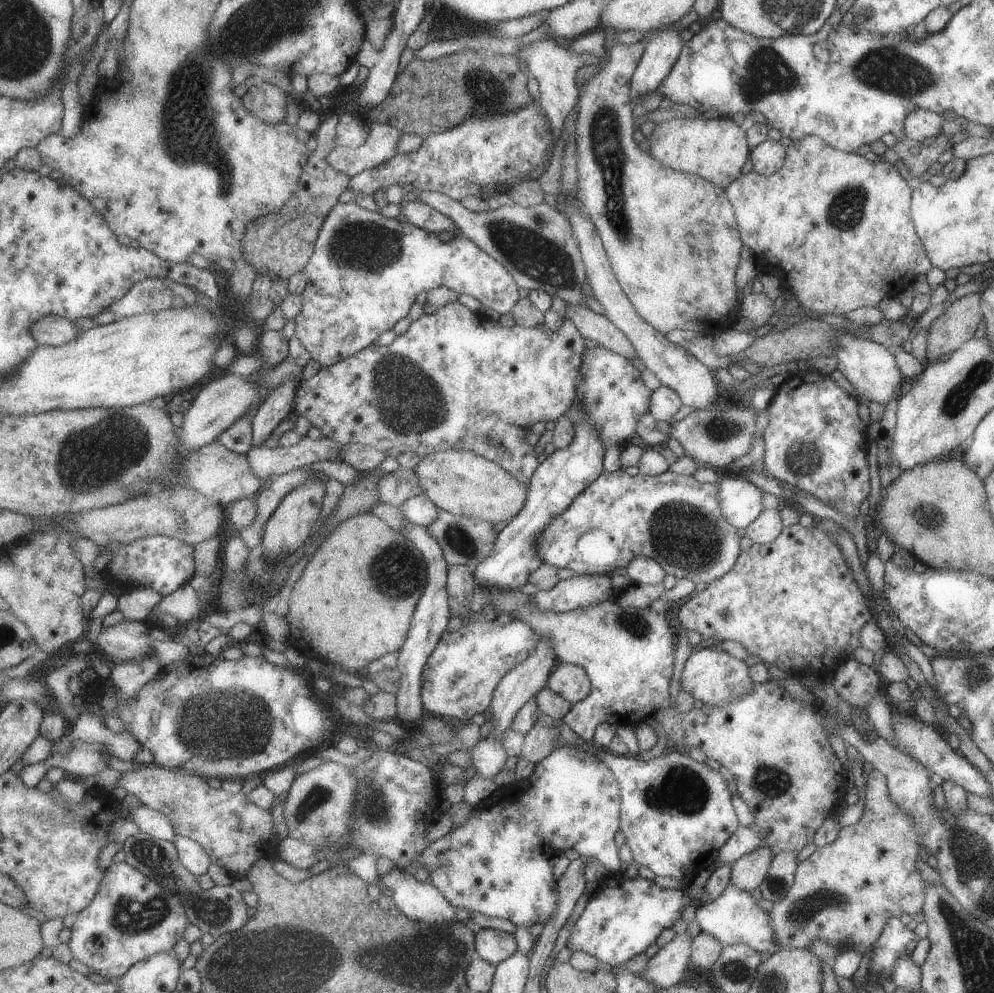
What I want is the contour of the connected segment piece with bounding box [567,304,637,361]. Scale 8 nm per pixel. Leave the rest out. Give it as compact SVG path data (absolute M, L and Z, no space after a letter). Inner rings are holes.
M568 304L567 318L579 327L589 343L598 344L630 361L637 358L632 344L606 316L596 314L586 306Z

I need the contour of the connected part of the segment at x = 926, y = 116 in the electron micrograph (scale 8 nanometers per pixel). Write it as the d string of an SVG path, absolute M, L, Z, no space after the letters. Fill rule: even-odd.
M915 109L906 114L903 126L906 137L917 142L942 133L944 118L928 111L927 109Z

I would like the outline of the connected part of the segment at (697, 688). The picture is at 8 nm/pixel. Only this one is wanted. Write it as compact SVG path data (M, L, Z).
M706 643L696 647L686 662L686 667L681 671L681 689L687 691L709 706L723 706L731 699L746 695L754 682L750 679L749 668L746 662L732 658L728 652L721 650L716 643L709 646Z

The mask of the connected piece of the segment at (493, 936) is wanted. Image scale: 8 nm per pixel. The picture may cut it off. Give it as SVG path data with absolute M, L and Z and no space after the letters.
M482 929L477 934L479 956L498 966L508 961L519 951L519 940L515 934L499 929Z

